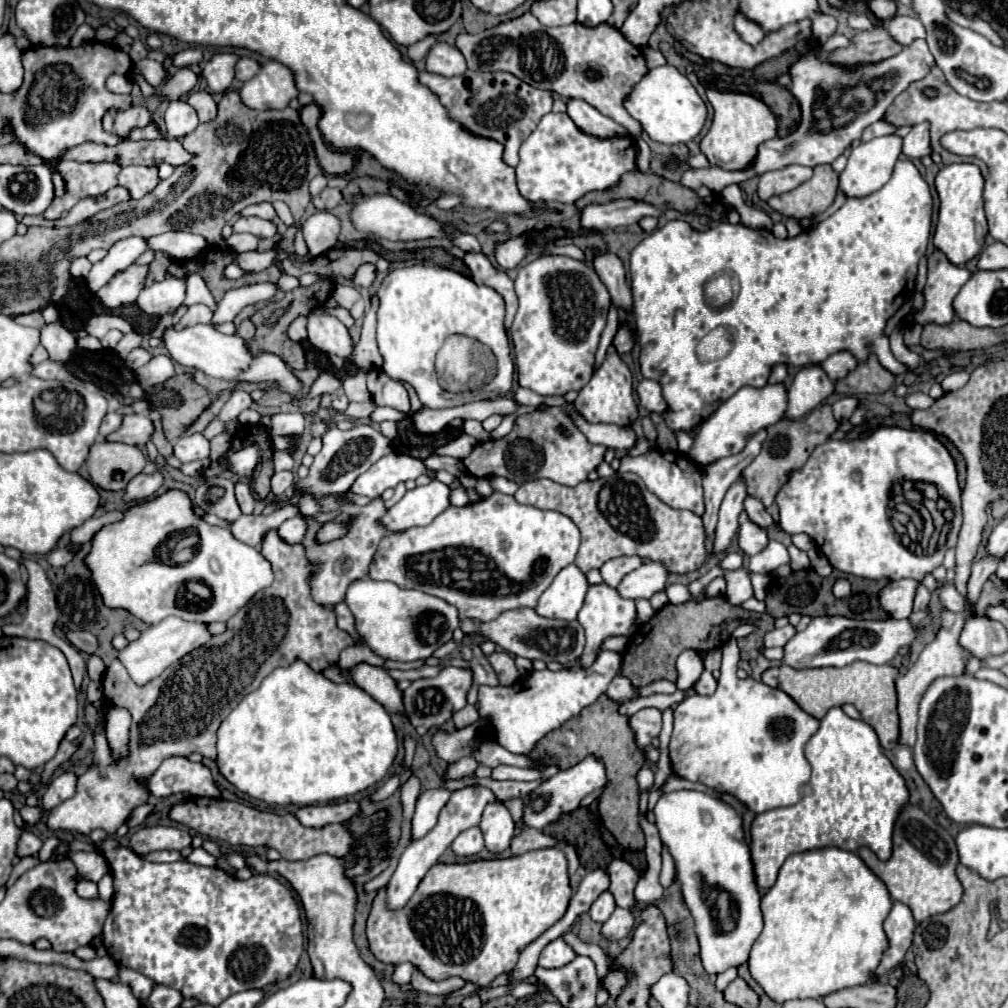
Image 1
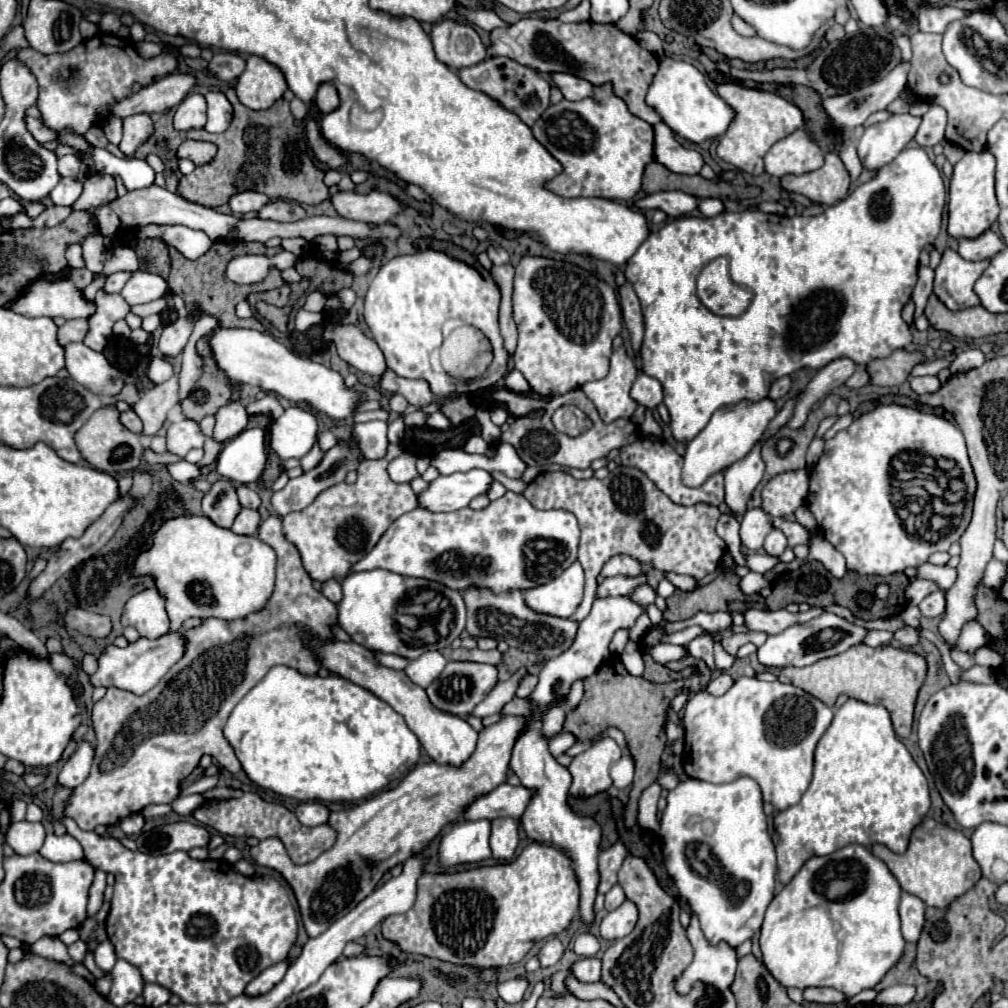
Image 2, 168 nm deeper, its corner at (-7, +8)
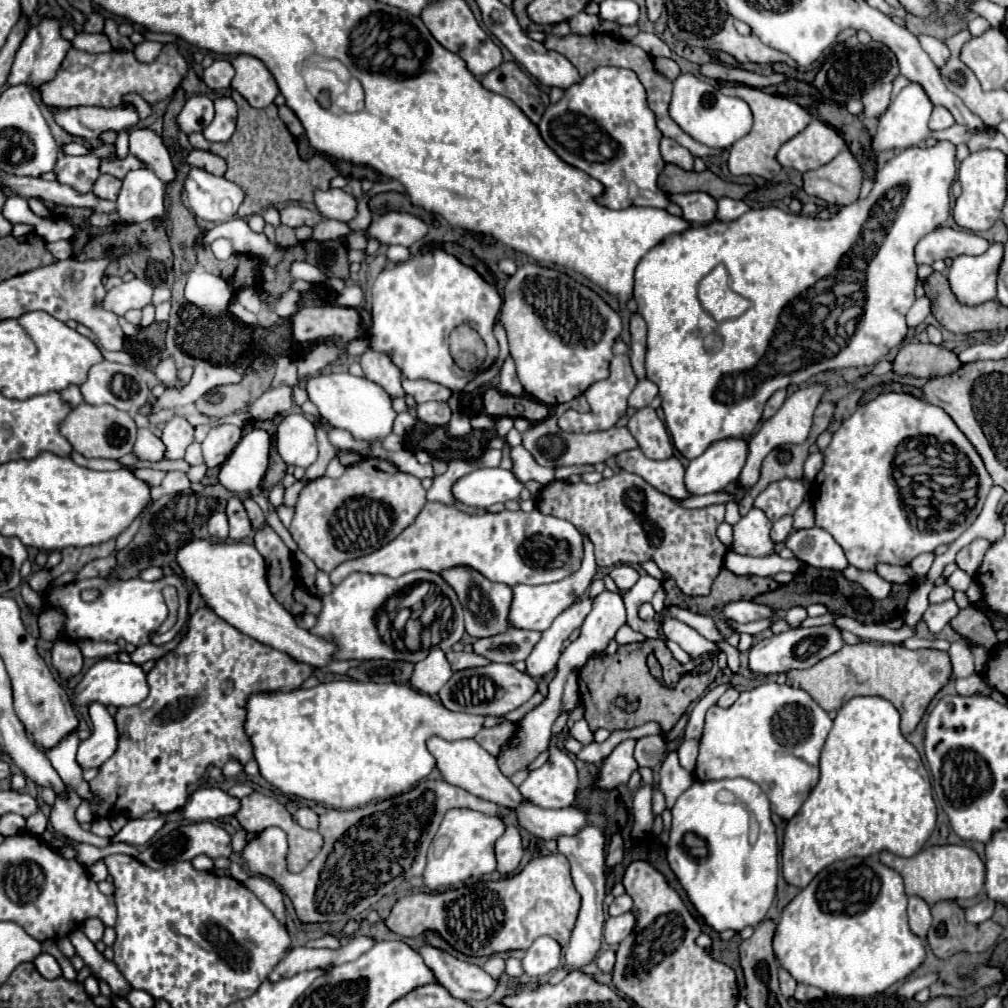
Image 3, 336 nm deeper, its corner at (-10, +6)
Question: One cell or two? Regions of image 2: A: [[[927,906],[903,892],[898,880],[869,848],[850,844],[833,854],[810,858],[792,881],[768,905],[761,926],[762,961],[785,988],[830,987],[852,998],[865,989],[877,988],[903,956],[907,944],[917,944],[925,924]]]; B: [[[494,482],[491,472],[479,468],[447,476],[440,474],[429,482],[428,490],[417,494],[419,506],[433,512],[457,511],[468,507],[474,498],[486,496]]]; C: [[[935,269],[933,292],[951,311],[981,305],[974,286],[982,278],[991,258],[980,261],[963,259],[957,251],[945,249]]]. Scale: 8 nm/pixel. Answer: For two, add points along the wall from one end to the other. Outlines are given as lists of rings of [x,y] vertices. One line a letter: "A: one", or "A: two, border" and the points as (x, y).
A: two, border (903, 892), (900, 895), (898, 904), (898, 916), (900, 919), (900, 932), (907, 943)
B: one
C: one

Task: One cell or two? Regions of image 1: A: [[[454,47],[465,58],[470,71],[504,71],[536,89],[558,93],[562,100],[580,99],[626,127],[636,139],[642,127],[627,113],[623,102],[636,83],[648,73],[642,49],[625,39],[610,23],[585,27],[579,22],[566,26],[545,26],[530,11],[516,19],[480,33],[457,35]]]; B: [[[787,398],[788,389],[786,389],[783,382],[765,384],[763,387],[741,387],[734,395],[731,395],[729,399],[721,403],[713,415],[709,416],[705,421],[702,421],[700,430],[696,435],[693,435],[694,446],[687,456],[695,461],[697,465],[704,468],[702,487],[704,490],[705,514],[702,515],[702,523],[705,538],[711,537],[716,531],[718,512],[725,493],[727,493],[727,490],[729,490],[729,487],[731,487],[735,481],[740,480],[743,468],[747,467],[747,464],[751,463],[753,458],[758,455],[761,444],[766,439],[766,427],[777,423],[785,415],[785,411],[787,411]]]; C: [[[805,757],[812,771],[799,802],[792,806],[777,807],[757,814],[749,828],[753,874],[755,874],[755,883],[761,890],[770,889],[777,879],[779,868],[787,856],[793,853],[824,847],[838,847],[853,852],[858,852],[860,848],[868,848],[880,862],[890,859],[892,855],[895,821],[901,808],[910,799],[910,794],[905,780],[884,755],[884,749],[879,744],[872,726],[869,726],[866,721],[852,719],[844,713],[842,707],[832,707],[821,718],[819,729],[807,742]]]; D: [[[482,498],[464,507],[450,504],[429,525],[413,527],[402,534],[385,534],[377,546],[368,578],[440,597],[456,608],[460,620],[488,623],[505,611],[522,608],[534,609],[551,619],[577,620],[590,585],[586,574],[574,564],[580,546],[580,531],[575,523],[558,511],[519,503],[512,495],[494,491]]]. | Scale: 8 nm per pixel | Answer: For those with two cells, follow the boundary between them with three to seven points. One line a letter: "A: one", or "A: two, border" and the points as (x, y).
A: one
B: two, border (765, 430), (760, 429), (738, 452), (714, 460), (704, 468)
C: one
D: two, border (573, 564), (567, 564), (552, 579), (548, 587), (538, 598), (534, 609)

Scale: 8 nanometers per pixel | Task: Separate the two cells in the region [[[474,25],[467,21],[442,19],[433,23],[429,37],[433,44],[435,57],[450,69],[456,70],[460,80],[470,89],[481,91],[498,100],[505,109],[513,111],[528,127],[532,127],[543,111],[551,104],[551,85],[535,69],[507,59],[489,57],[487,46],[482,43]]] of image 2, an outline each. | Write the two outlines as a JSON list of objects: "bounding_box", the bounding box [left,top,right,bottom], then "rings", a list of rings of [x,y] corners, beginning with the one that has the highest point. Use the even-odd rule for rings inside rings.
[{"bounding_box":[429,18,488,72],"rings":[[[444,18],[433,23],[429,37],[435,57],[456,72],[488,59],[487,46],[474,29],[467,21]]]},{"bounding_box":[459,57,551,127],"rings":[[[488,57],[472,67],[459,69],[460,80],[470,89],[481,91],[498,100],[505,109],[513,111],[528,127],[532,127],[543,111],[551,104],[551,85],[535,69],[507,59],[507,57]]]}]

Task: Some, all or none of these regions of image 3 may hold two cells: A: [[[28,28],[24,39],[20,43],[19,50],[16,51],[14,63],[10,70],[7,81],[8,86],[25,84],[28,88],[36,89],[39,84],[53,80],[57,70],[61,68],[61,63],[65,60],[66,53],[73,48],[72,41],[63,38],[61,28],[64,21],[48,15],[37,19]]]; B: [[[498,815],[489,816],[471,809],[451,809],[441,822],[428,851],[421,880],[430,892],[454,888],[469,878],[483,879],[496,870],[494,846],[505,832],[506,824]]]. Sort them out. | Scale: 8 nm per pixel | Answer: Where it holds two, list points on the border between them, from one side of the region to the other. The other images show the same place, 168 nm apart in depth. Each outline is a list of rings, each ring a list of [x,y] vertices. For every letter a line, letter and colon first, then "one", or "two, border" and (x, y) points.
A: one
B: one

